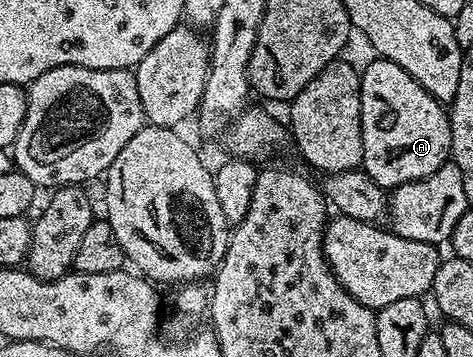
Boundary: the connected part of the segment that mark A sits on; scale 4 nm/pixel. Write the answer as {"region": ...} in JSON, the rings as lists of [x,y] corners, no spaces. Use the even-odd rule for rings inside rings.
{"region":[[[372,58],[360,72],[362,170],[379,188],[391,190],[434,174],[452,155],[452,122],[445,105],[434,99],[402,66]]]}

